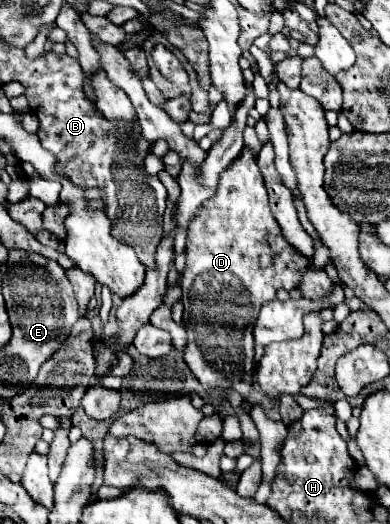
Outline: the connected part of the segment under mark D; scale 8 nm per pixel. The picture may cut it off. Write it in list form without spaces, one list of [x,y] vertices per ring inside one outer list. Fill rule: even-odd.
[[[242,151],[242,155],[232,163],[232,167],[228,167],[222,175],[220,175],[220,183],[218,183],[218,189],[216,189],[216,195],[212,199],[208,199],[200,213],[192,219],[192,223],[188,225],[188,245],[186,245],[186,269],[184,273],[180,275],[180,285],[182,285],[182,305],[184,305],[184,329],[188,331],[188,343],[184,347],[184,361],[188,363],[190,371],[198,377],[198,381],[204,385],[204,391],[208,395],[208,399],[226,399],[226,393],[216,393],[216,391],[230,391],[234,389],[236,393],[242,395],[244,401],[248,401],[250,397],[250,387],[254,383],[254,373],[256,373],[256,361],[254,361],[254,335],[252,335],[252,329],[254,329],[254,323],[258,319],[258,313],[260,313],[260,307],[266,303],[266,301],[274,301],[276,299],[276,291],[278,289],[286,289],[286,291],[292,291],[298,283],[300,283],[300,275],[306,271],[308,267],[308,261],[296,253],[296,249],[292,249],[292,245],[282,237],[282,231],[280,231],[280,225],[276,223],[276,219],[272,217],[272,213],[268,211],[268,193],[266,193],[266,187],[264,187],[264,181],[262,181],[262,175],[260,175],[260,169],[256,165],[256,159],[250,151]],[[210,325],[226,325],[226,329],[210,329]]]

